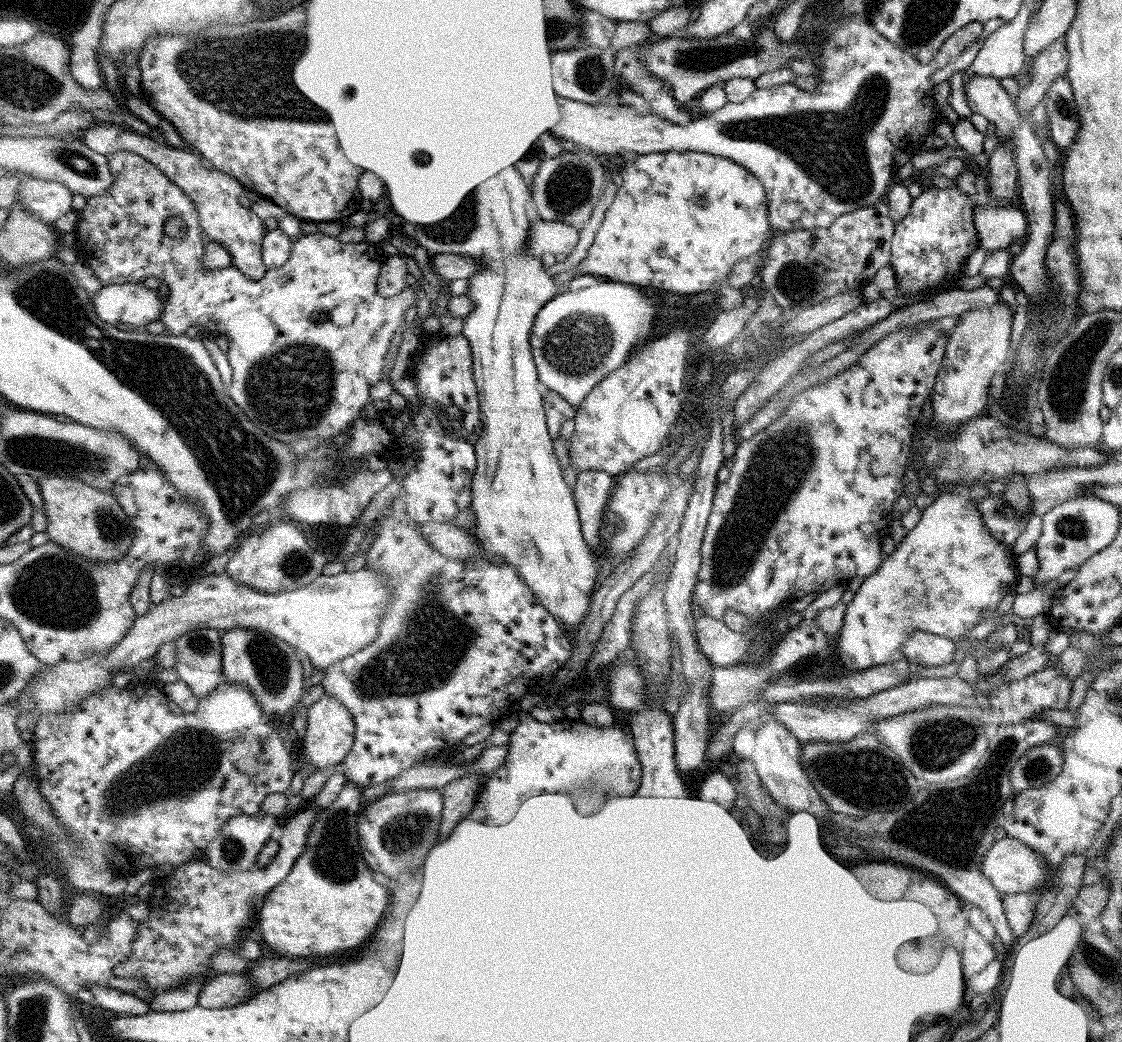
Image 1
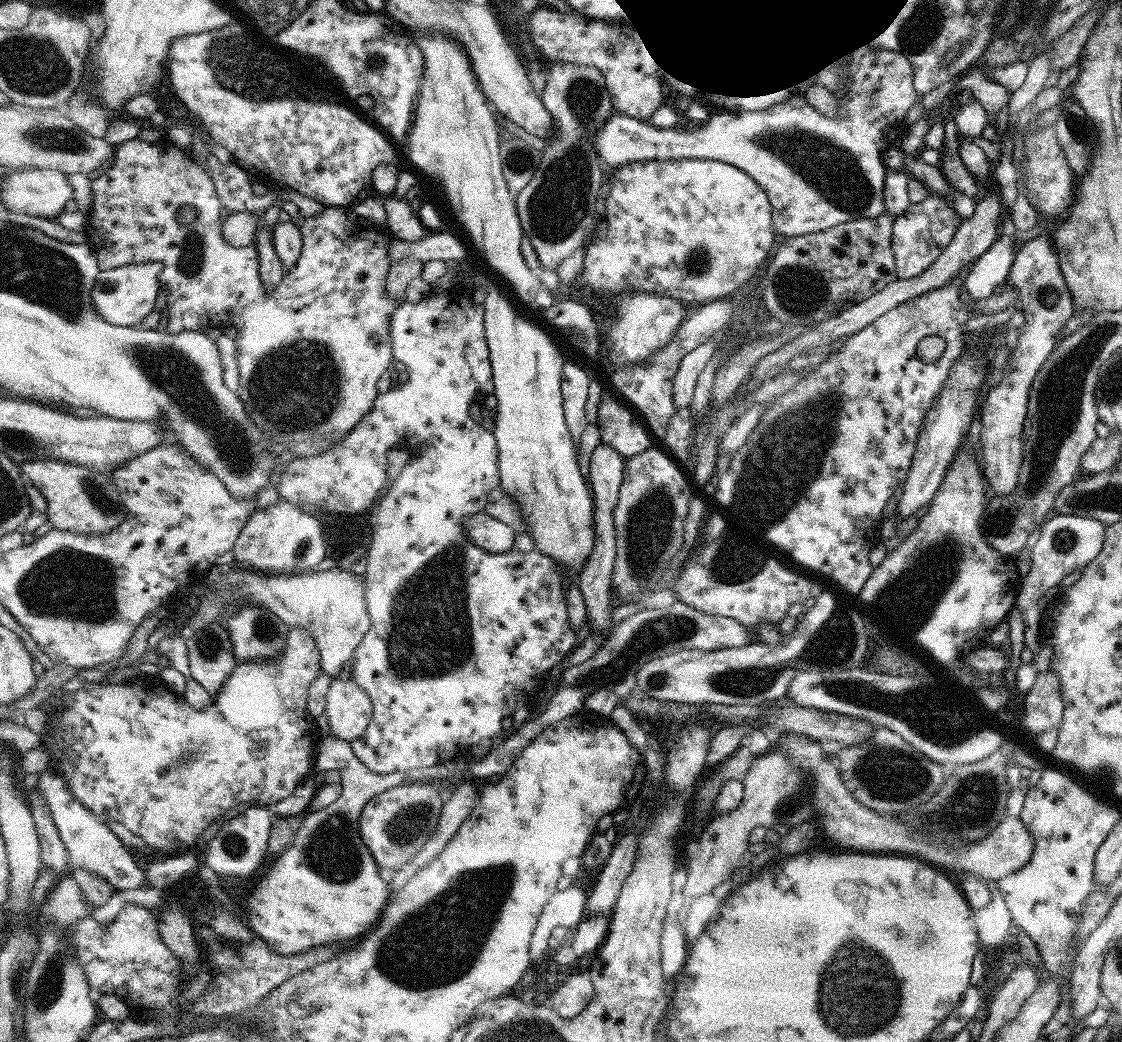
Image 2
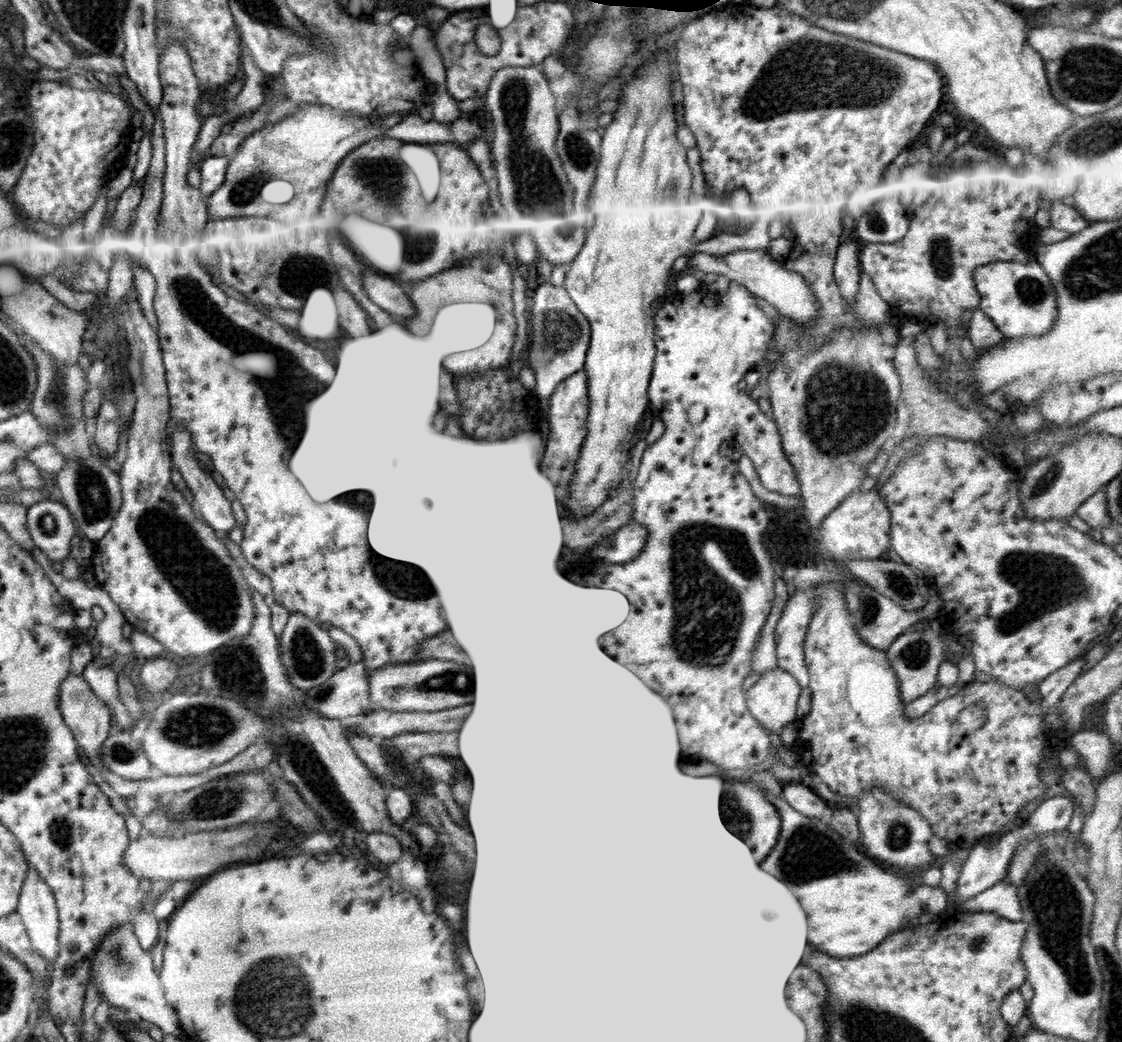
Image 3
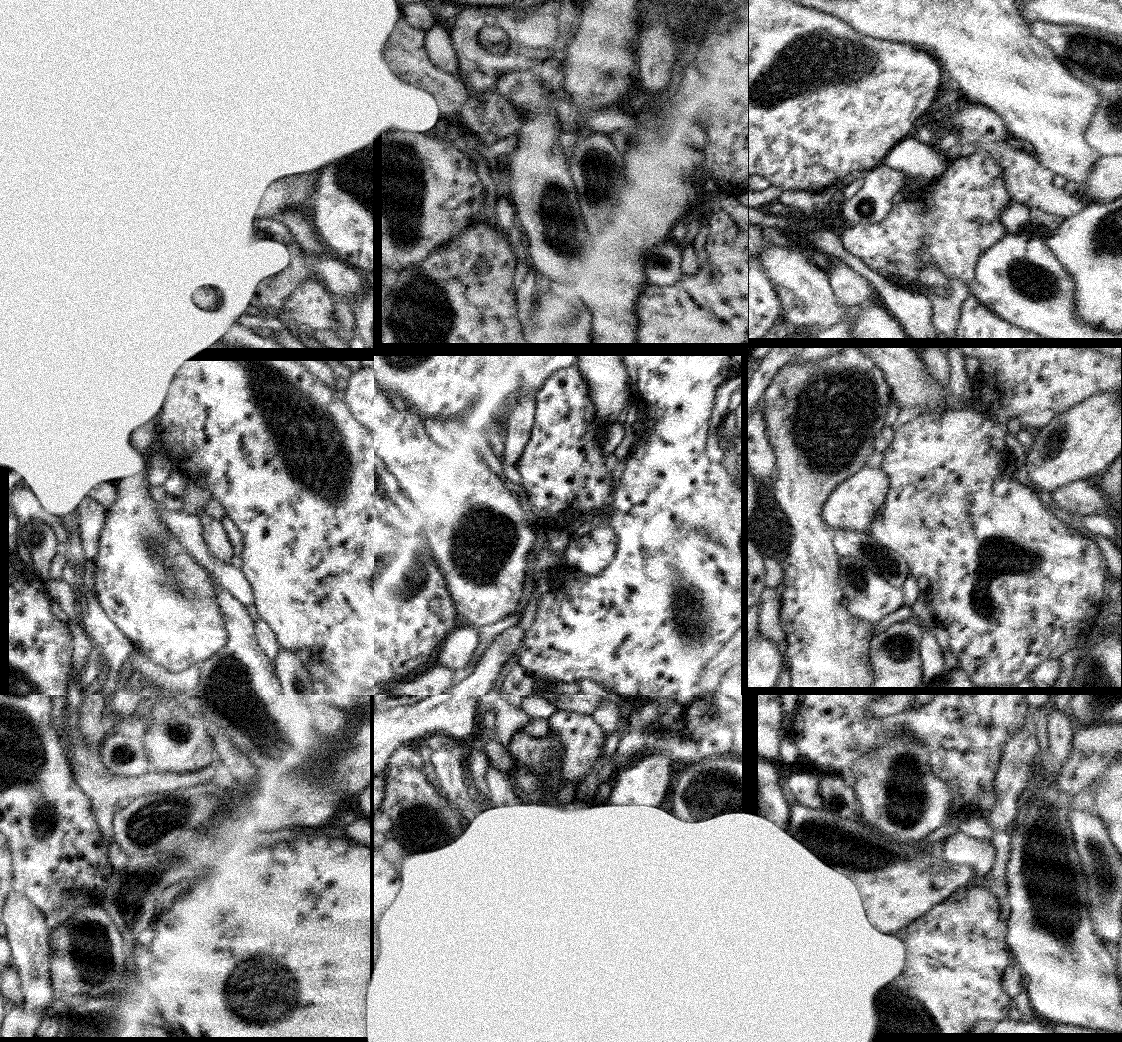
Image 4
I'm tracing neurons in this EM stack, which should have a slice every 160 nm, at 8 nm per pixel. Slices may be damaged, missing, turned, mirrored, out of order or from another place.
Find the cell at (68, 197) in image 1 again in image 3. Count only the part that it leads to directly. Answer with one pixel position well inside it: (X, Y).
(1107, 195)

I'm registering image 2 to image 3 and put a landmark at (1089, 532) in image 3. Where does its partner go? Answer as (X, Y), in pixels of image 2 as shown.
(44, 530)

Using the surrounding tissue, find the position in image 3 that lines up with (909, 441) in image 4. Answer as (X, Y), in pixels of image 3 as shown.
(916, 453)

